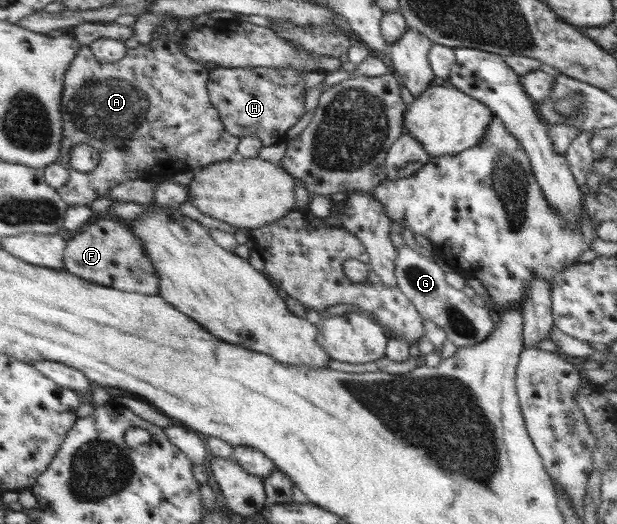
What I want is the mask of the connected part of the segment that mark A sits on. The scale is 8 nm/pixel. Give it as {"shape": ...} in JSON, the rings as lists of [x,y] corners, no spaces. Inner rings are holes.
{"shape":[[[153,39],[148,44],[127,50],[126,56],[115,63],[101,63],[90,46],[83,45],[65,76],[62,115],[65,140],[58,160],[69,173],[64,186],[57,189],[69,206],[86,205],[109,196],[110,190],[127,180],[154,180],[171,177],[187,169],[200,169],[215,162],[239,160],[241,139],[226,130],[225,122],[210,101],[209,70],[185,53],[180,39]],[[75,144],[90,144],[100,151],[99,165],[92,172],[80,172],[71,165],[70,150]]]}

